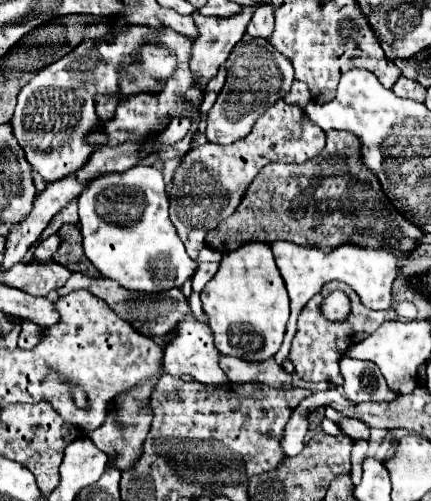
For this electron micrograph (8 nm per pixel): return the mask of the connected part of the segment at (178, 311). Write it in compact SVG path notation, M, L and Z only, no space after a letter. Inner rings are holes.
M72 273L70 279L66 281L66 285L58 289L58 295L66 295L68 291L74 291L74 289L92 291L96 297L104 299L128 323L140 321L140 333L150 335L150 337L162 337L168 331L176 329L184 317L188 317L188 315L194 317L194 313L190 309L190 303L184 299L184 293L178 287L162 291L162 293L132 293L132 291L124 291L118 283L114 283L106 277L96 277L94 279L94 277L82 275L82 273Z

